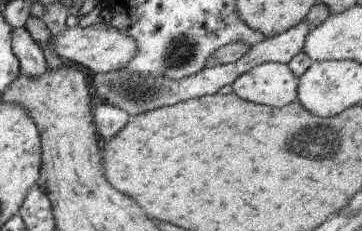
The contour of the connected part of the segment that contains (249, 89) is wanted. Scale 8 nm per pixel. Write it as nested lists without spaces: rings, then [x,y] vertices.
[[[268,62],[241,74],[232,88],[242,100],[280,108],[298,100],[298,83],[288,64]]]

